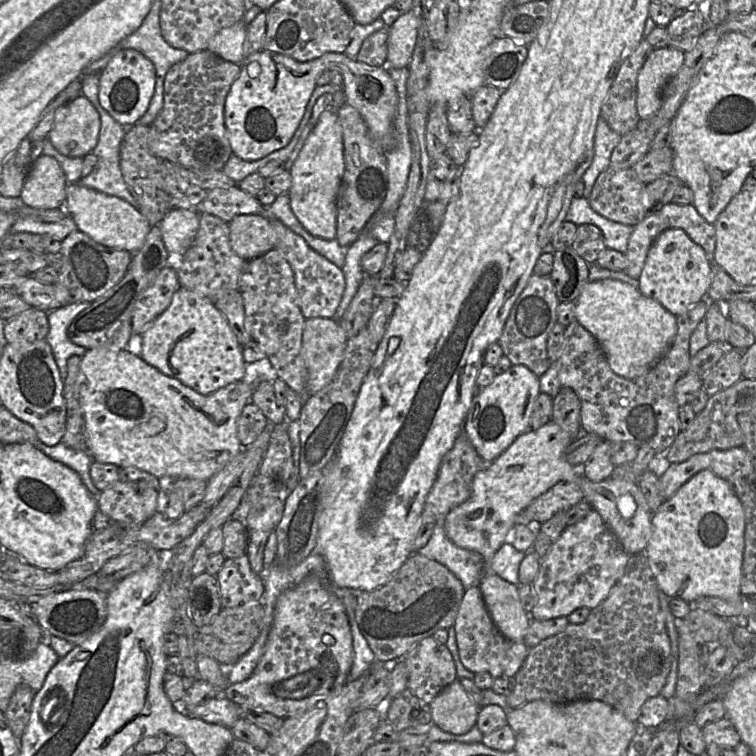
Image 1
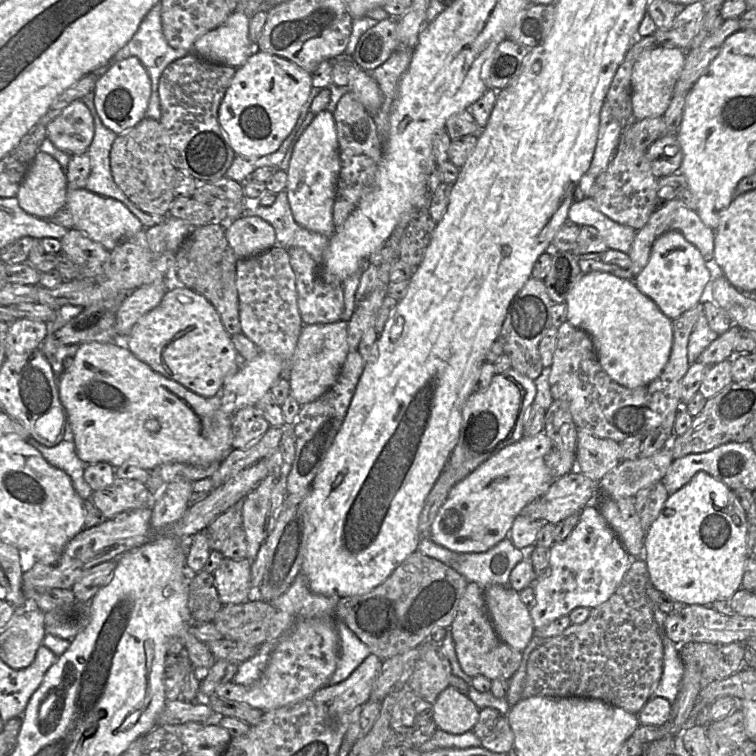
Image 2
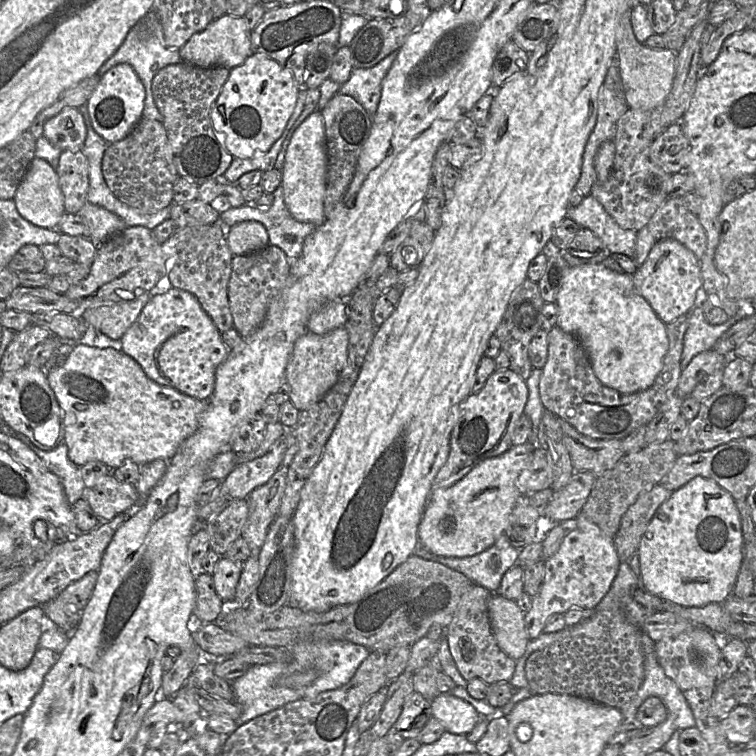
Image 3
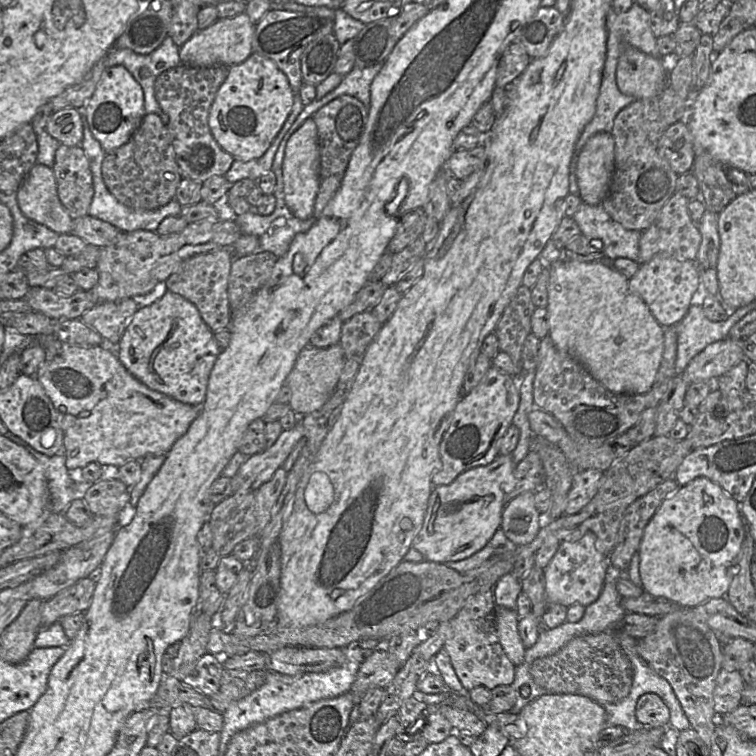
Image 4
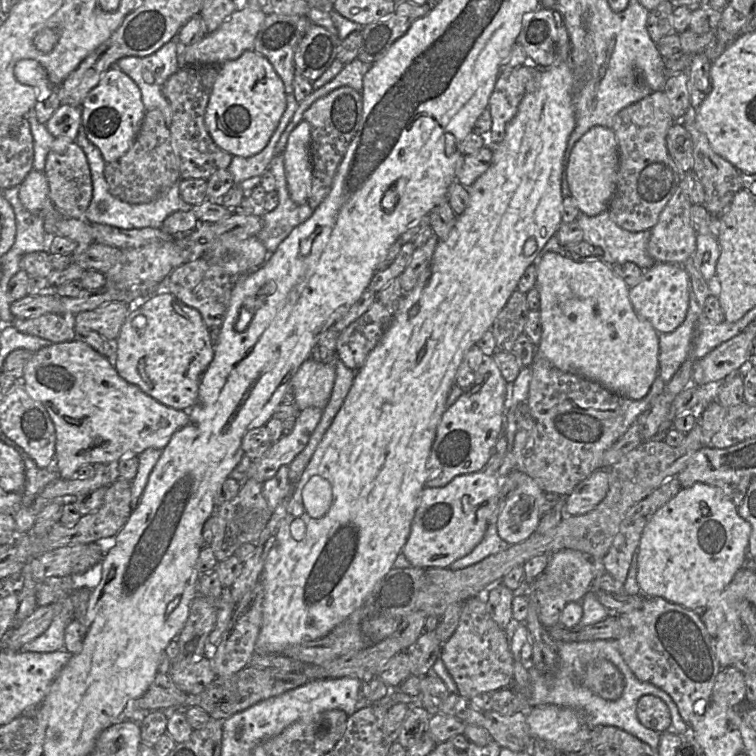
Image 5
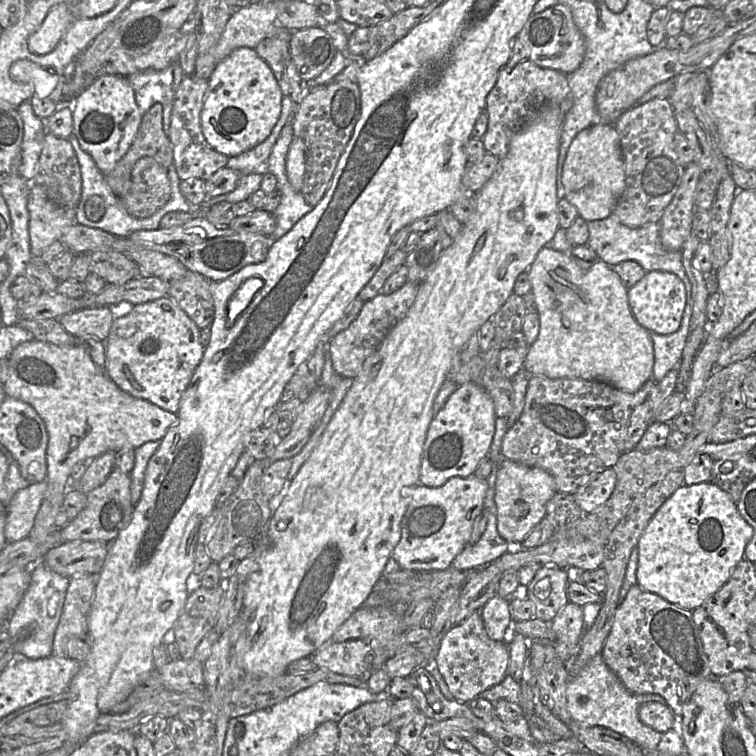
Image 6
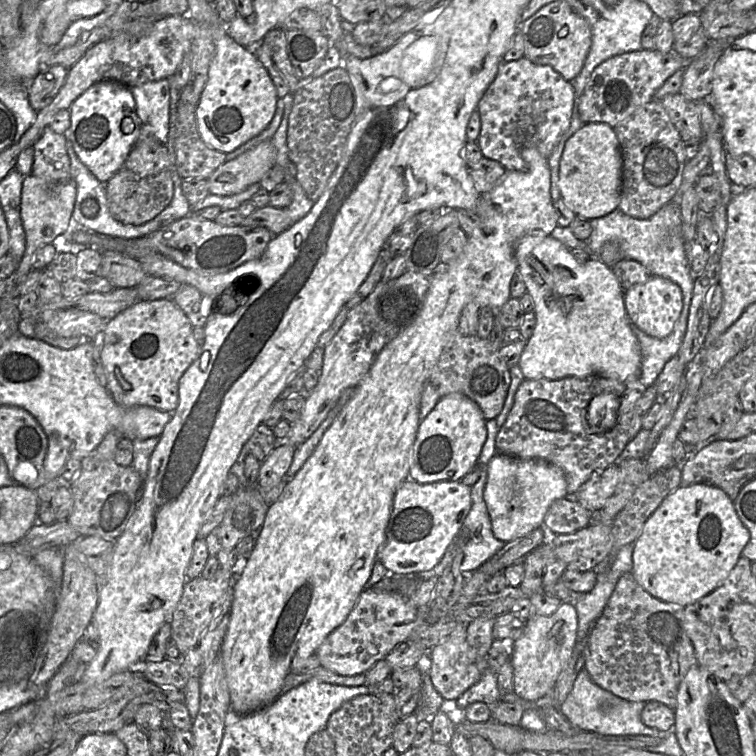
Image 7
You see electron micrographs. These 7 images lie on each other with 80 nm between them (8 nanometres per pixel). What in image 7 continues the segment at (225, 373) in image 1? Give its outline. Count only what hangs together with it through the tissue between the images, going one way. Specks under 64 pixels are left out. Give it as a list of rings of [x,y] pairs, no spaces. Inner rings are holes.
[[[172,298],[139,300],[107,320],[101,359],[108,390],[122,407],[144,405],[173,413],[179,404],[179,381],[197,358],[193,326]]]

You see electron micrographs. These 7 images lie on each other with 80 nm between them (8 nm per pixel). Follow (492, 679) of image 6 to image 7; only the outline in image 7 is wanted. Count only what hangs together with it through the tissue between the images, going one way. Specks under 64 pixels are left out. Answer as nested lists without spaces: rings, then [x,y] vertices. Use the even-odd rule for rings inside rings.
[[[459,624],[441,643],[430,651],[432,683],[446,700],[458,699],[467,689],[476,684],[486,667],[487,657],[480,656],[467,642],[468,624]]]

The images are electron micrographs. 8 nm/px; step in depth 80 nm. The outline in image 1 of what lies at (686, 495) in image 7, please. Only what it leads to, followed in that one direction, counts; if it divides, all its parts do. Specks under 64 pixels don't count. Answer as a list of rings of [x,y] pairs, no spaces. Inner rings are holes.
[[[708,469],[698,472],[660,505],[651,526],[645,553],[665,595],[686,602],[703,596],[728,600],[741,595],[745,513],[725,479]]]

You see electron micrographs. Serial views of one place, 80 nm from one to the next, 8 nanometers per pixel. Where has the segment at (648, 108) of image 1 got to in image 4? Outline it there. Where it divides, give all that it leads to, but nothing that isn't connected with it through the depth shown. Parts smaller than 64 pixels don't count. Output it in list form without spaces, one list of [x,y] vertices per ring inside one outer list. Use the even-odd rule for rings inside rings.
[[[626,44],[620,54],[616,81],[619,90],[636,100],[659,96],[667,84],[665,61]]]

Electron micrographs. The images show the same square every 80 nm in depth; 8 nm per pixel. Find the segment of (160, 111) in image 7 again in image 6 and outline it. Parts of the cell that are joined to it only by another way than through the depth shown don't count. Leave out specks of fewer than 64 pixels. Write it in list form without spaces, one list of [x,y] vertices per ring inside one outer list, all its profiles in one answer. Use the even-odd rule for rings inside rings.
[[[173,67],[163,70],[147,69],[127,77],[135,92],[135,99],[141,115],[155,103],[162,105],[163,130],[168,135],[175,92],[172,89]]]

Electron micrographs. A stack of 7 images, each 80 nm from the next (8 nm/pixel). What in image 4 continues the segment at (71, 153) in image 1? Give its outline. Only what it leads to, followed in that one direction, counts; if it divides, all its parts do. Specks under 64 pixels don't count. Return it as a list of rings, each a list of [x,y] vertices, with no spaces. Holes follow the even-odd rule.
[[[66,107],[54,112],[49,118],[45,129],[60,144],[81,146],[83,125],[81,115],[74,107]]]

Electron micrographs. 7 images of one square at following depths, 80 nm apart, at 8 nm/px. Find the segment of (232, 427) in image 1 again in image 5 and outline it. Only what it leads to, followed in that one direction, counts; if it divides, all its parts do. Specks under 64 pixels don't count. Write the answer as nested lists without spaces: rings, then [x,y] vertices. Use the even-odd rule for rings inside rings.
[[[81,341],[52,343],[34,352],[21,379],[29,395],[44,405],[54,424],[55,462],[63,479],[74,478],[74,473],[85,464],[118,462],[122,457],[138,456],[148,448],[163,450],[173,434],[189,421],[187,411],[165,406],[127,382],[106,356]]]

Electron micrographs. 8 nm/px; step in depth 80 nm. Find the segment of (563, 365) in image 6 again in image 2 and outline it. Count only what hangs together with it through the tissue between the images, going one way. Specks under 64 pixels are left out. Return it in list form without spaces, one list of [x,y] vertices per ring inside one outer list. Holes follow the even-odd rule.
[[[600,271],[583,274],[565,303],[567,322],[590,335],[599,362],[612,380],[635,389],[659,377],[673,344],[672,320],[637,288],[633,280]]]

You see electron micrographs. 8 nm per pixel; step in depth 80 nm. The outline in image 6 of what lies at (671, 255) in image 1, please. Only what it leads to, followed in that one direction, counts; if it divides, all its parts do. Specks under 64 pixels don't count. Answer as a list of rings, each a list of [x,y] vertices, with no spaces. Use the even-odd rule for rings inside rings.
[[[664,271],[646,272],[644,277],[627,291],[628,303],[635,320],[649,332],[670,335],[681,324],[686,305],[686,291],[682,280]]]

